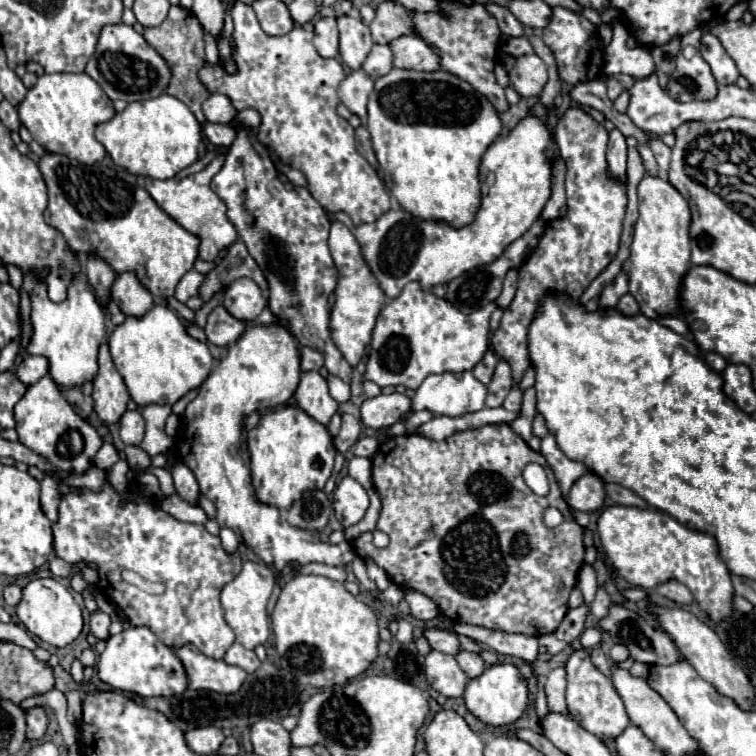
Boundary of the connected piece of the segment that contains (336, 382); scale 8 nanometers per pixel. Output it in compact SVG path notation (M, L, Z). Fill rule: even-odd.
M327 376L327 382L329 382L329 394L337 402L347 402L351 398L351 388L347 382L343 382L341 378L335 378L335 376Z

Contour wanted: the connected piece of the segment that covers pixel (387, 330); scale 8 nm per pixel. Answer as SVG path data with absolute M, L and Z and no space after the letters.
M409 282L409 284L401 290L401 294L399 294L397 298L389 300L389 302L383 306L383 310L381 310L381 314L379 314L379 318L377 318L377 324L375 324L375 330L373 330L373 342L371 342L371 348L373 348L373 350L371 350L371 356L369 356L369 360L367 360L367 370L365 370L363 378L373 380L377 386L399 386L399 384L403 384L405 388L417 390L417 388L421 386L421 382L423 382L429 374L465 372L465 370L473 370L473 366L475 366L475 364L479 364L479 362L483 360L483 354L489 350L489 318L491 318L491 314L493 314L493 310L495 310L495 308L497 308L497 304L495 304L495 302L491 302L491 304L483 306L481 310L475 310L475 312L471 312L471 314L463 314L459 308L451 306L451 302L447 302L445 298L437 298L433 292L423 290L419 282Z

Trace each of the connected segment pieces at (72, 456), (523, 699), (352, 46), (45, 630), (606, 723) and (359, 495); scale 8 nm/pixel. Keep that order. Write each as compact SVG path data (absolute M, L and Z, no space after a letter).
M45 376L27 388L25 396L15 406L15 420L19 442L45 456L57 470L85 472L93 466L93 458L103 444L97 430L73 410L51 376Z
M505 662L505 664L493 664L489 668L485 668L485 672L481 676L471 678L463 698L465 698L469 712L473 716L477 716L481 722L491 724L491 726L509 726L527 708L529 690L527 690L527 680L521 676L519 668L515 664Z
M339 16L339 54L341 60L349 70L359 70L371 52L373 40L369 26L365 26L361 20L349 18L349 16Z
M37 578L23 588L23 600L17 606L17 616L33 636L41 638L43 642L55 648L69 646L71 642L77 640L77 636L83 630L81 608L73 600L71 592L63 588L59 582L55 582L53 578Z
M585 648L573 650L573 654L569 656L567 664L567 706L569 706L569 716L579 722L587 732L599 736L599 738L617 738L619 734L623 734L623 730L631 724L623 700L619 698L611 678L607 678L603 672L599 672L593 662L591 656Z
M347 476L339 482L337 490L333 492L333 508L343 528L349 528L365 516L369 508L369 496L357 480Z

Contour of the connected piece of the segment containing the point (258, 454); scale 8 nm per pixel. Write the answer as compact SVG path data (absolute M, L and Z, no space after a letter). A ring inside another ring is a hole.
M297 406L261 414L255 440L247 440L257 498L269 506L289 508L305 490L321 490L333 472L335 446L327 428Z

